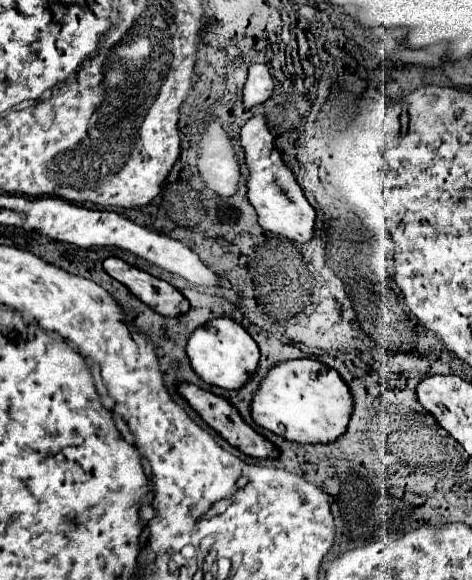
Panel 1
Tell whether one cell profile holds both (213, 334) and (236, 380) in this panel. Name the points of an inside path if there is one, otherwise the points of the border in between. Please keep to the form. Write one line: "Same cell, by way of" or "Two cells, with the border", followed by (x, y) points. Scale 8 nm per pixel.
Same cell, by way of (219, 361)

